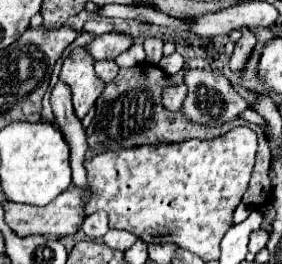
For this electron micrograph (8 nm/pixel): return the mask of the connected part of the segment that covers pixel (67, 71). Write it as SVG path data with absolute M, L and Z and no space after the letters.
M74 48L64 60L60 80L72 90L76 116L82 120L104 90L104 82L94 74L94 60L84 48Z

